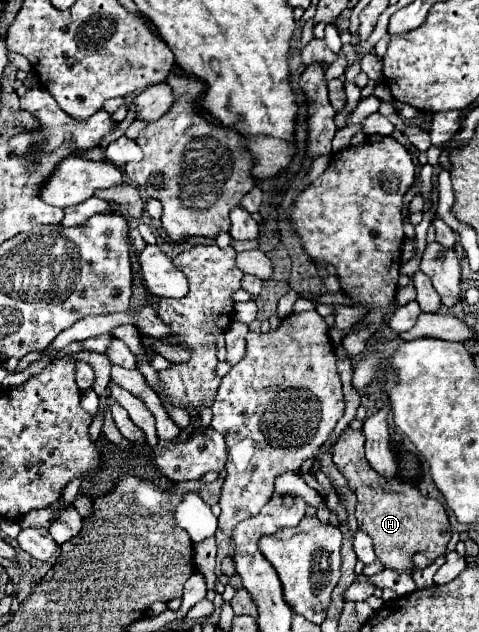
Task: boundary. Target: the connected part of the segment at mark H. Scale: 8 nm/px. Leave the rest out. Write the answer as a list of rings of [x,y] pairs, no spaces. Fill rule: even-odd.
[[[348,428],[334,444],[334,464],[346,476],[350,488],[358,496],[356,518],[360,528],[374,540],[376,558],[392,570],[414,572],[410,560],[416,552],[428,558],[438,558],[446,554],[446,544],[450,540],[450,522],[444,506],[438,500],[424,498],[418,488],[402,480],[384,480],[378,472],[370,468],[364,458],[364,434],[362,430]]]

